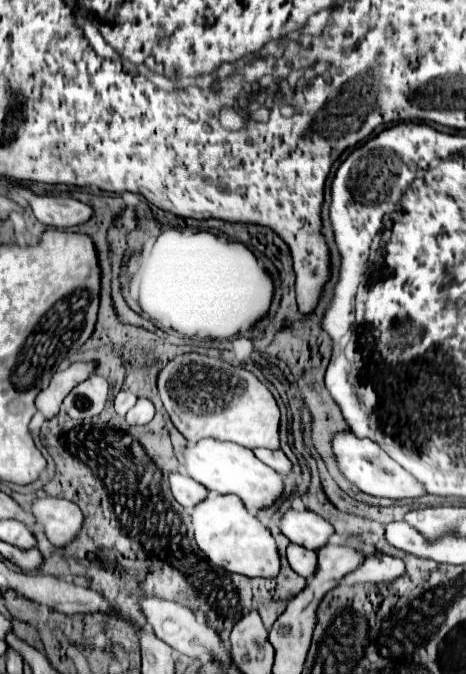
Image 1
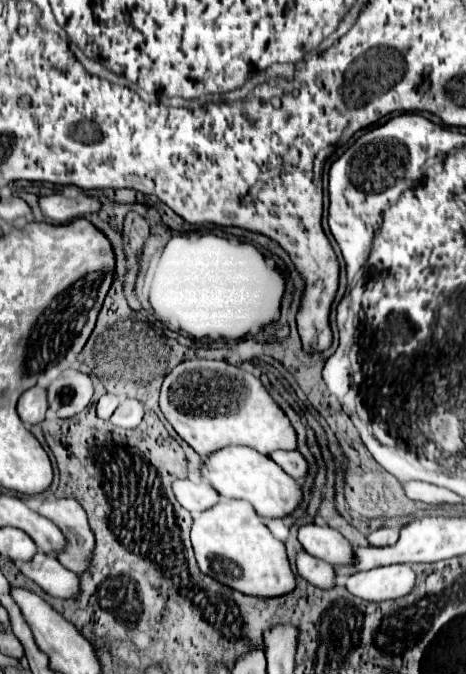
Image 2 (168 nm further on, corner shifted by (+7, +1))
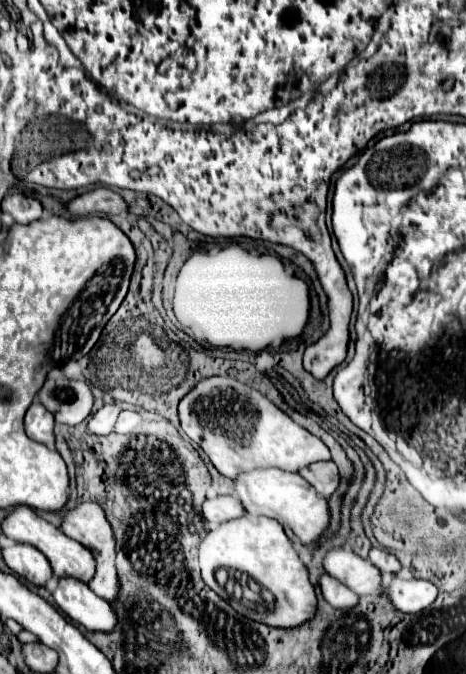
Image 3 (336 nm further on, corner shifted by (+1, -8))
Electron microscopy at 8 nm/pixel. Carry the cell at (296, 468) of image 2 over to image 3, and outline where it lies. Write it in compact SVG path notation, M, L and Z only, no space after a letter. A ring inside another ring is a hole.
M321 461L321 463L313 463L309 467L303 467L297 471L303 479L309 481L311 487L315 487L315 491L319 495L323 495L325 499L337 489L339 485L339 473L335 469L333 461Z

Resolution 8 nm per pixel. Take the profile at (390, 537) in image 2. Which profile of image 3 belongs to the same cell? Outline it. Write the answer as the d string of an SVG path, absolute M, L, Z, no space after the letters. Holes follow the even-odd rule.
M371 549L369 551L369 561L375 563L377 569L387 571L387 573L397 573L401 569L399 559L393 553L385 551L385 549Z

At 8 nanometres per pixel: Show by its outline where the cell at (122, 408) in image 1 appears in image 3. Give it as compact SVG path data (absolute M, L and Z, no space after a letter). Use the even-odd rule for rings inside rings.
M103 405L93 417L91 417L91 421L89 421L89 431L91 433L95 433L95 435L109 435L111 431L113 431L113 427L115 427L115 421L117 421L117 417L119 417L119 407L117 405Z

